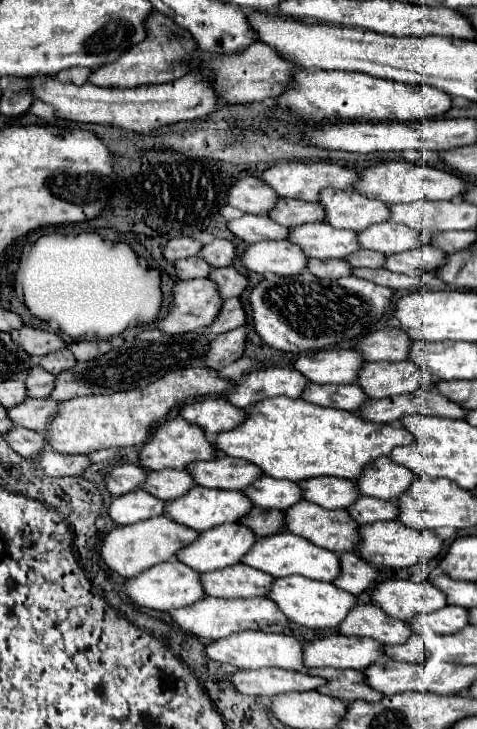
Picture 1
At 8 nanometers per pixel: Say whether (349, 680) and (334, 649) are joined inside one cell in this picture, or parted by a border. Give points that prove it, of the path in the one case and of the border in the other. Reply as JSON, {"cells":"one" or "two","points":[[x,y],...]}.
{"cells":"two","points":[[306,670],[312,668],[332,667],[335,669],[354,669],[363,672]]}

